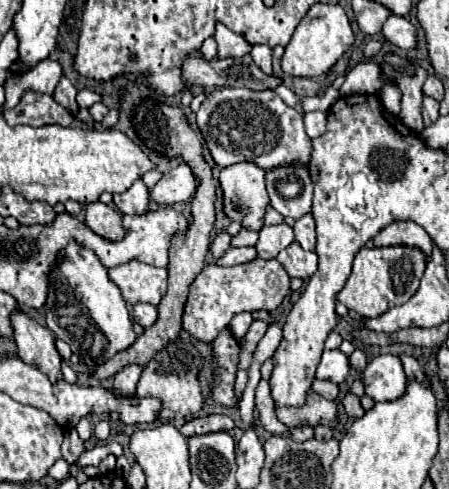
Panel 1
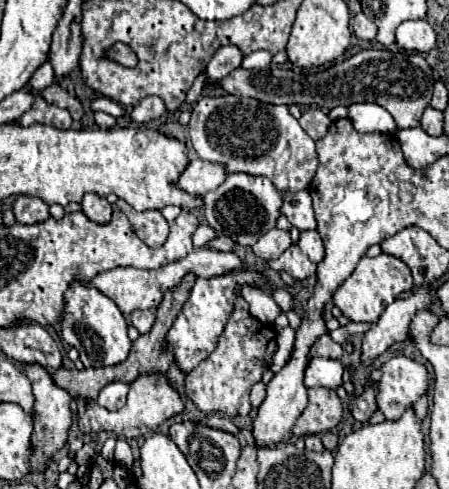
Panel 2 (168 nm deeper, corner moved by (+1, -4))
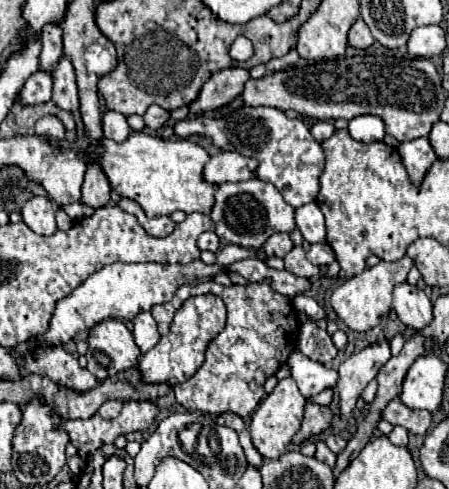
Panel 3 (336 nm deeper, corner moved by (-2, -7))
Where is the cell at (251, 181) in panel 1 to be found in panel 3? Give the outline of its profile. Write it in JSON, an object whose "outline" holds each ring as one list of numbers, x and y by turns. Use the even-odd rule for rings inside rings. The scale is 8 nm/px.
{"outline":[[249,179,241,183,223,183,217,187,215,205,211,211,211,221,215,225,215,233,229,243,235,243,245,249,261,249,261,245,279,231,293,231,293,207,283,201,281,193,275,185,265,183,261,179]]}

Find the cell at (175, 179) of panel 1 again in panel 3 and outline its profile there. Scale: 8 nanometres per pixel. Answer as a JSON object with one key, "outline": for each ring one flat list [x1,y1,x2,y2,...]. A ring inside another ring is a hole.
{"outline":[[221,151,215,157,211,157,203,167,203,179,209,185,221,185,227,181,233,181,233,183,247,181,253,177,255,165,257,163,253,159,247,159,239,153]]}

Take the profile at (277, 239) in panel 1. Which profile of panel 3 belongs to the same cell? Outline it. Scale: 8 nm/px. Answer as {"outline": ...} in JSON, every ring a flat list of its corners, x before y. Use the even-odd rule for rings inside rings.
{"outline":[[275,233,263,245,263,251,267,253,267,257,285,257,291,249,293,249,293,243,289,239,289,233]]}

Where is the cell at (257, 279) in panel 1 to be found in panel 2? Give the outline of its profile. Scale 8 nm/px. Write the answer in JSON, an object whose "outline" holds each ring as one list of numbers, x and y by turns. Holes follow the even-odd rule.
{"outline":[[240,270,232,274,224,274,218,278,208,278,208,280,196,280,194,288,190,292,190,298,186,300,184,308,180,310,178,318,174,320,170,332,166,334,166,348,174,354,176,366,180,372,188,374,194,370,212,350,216,348,216,340,220,338,220,332,224,330,224,324,228,322,228,316,232,314,234,308,234,298,238,296,234,292,236,286,242,284,252,284,252,286,266,286,266,280,252,270]]}

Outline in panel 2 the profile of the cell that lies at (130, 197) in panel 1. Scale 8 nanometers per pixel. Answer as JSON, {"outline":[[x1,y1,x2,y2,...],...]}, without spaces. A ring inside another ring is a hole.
{"outline":[[118,200,116,206,128,216,134,232,142,242,146,242,150,248,158,248,164,244,168,238,168,222,158,210,146,210,146,212,136,212,130,204,124,200]]}

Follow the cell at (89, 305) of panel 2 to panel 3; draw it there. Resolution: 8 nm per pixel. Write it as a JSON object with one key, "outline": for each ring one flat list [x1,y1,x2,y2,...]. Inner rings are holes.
{"outline":[[105,319,91,327,87,343,87,369,99,381,117,375,123,369,131,369,141,355,131,331,117,319]]}

